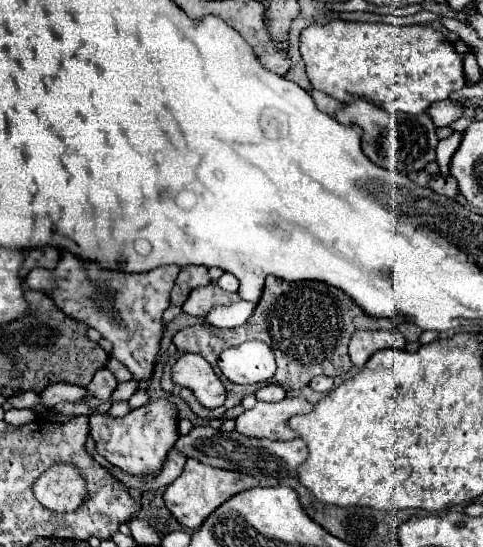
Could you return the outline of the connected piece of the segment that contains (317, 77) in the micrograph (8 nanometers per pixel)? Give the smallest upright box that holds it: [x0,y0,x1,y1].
[301,20,467,114]

